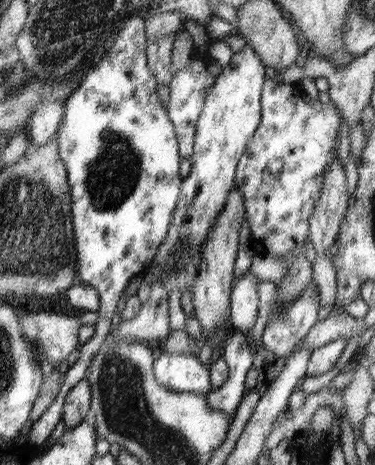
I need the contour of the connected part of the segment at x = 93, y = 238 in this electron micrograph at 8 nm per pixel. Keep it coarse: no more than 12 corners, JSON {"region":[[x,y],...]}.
{"region":[[130,16],[64,103],[58,157],[95,333],[29,430],[39,449],[153,262],[176,129]]}

